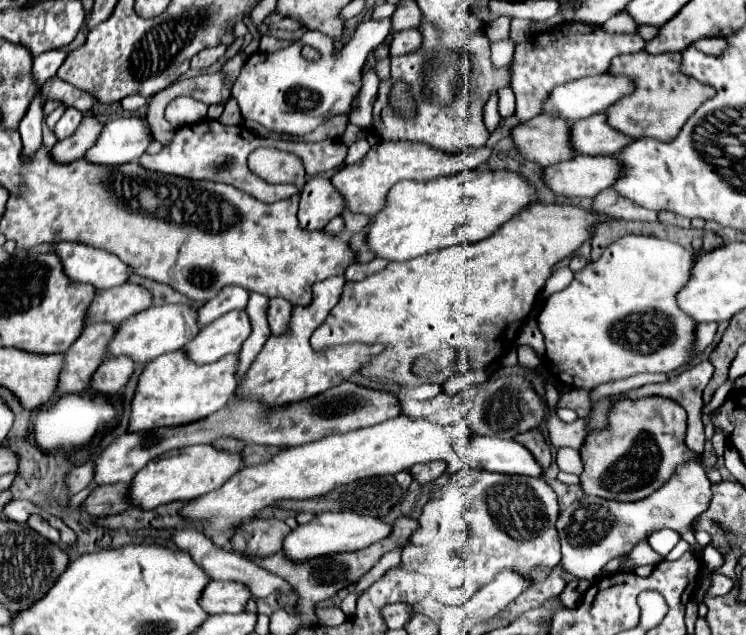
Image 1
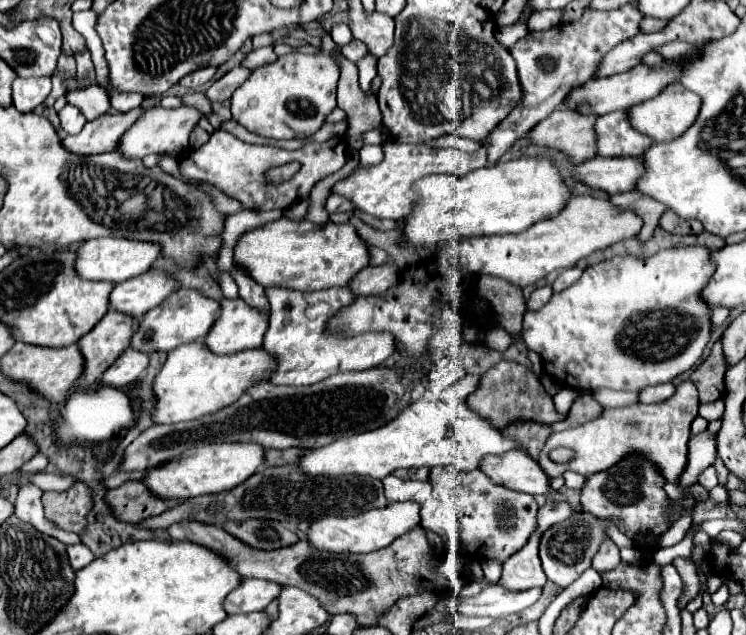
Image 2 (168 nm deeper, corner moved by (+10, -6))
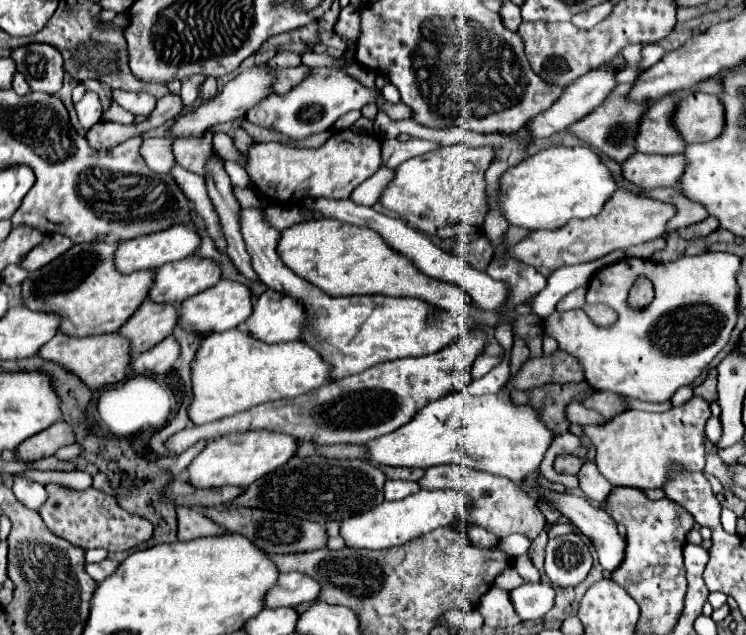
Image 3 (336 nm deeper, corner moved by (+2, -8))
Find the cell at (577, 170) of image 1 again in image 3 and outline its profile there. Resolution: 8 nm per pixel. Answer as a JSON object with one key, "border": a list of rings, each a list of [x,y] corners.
{"border":[[[634,154],[630,160],[622,162],[622,174],[632,184],[652,190],[658,186],[674,186],[678,184],[686,160],[682,154],[674,156],[652,156],[652,154]]]}

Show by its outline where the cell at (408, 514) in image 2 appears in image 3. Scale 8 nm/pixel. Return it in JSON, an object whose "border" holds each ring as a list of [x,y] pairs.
{"border":[[[420,490],[412,496],[408,496],[406,500],[382,502],[380,506],[364,512],[364,514],[342,520],[340,536],[344,538],[348,548],[386,550],[386,548],[402,546],[402,544],[406,544],[418,536],[424,536],[440,526],[450,526],[458,518],[456,506],[460,502],[466,502],[466,506],[468,506],[470,498],[458,490]]]}

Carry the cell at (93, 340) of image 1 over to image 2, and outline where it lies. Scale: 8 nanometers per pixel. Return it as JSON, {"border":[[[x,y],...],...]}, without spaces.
{"border":[[[110,310],[94,330],[80,340],[80,350],[86,360],[80,384],[92,386],[108,366],[130,346],[138,320],[118,310]]]}

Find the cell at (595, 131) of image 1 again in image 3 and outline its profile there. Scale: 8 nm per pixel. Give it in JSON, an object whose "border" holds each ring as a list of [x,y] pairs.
{"border":[[[672,96],[662,98],[646,108],[642,114],[638,136],[636,136],[636,152],[644,154],[680,154],[684,150],[684,140],[670,124],[670,114],[674,112],[676,100]]]}

